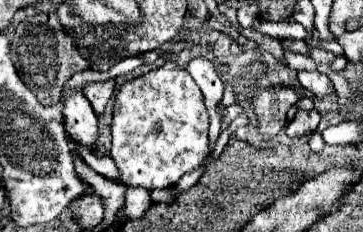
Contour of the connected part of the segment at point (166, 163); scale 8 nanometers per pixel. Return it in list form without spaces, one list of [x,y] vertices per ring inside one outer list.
[[[166,60],[160,68],[150,70],[134,80],[128,80],[120,86],[114,98],[114,122],[112,122],[112,148],[110,158],[114,160],[122,182],[134,188],[160,190],[174,186],[186,172],[192,172],[202,166],[210,154],[208,140],[210,116],[204,106],[204,96],[192,76],[172,60]]]

